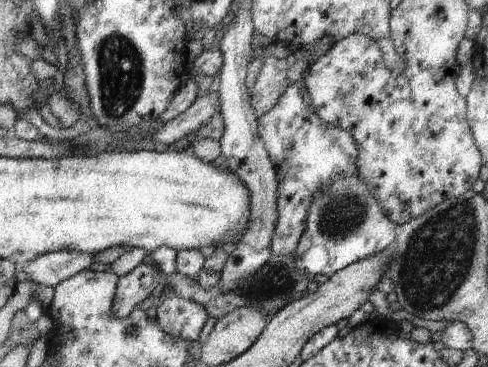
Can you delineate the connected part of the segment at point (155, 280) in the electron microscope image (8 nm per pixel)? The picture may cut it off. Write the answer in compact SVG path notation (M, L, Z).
M143 261L127 274L118 278L116 285L116 296L111 306L111 316L115 318L126 318L133 310L149 298L163 286L161 272L151 264L150 261Z

